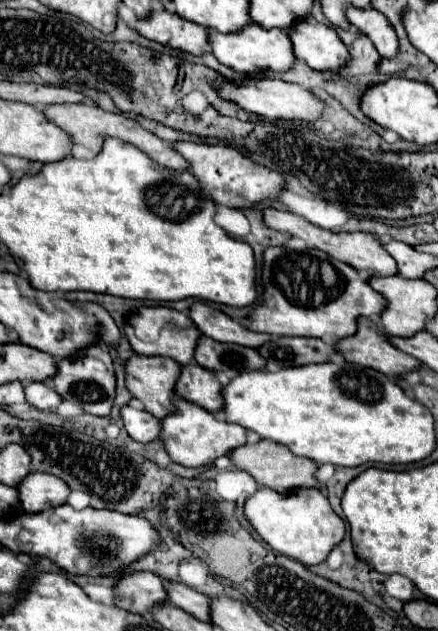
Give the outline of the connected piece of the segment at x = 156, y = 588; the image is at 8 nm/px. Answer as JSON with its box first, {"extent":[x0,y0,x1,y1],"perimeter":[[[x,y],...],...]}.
{"extent":[115,571,169,613],"perimeter":[[[141,571],[141,573],[131,573],[123,577],[117,587],[115,587],[119,601],[117,605],[121,609],[127,609],[131,613],[151,613],[155,605],[159,603],[169,603],[163,579],[155,573]]]}

